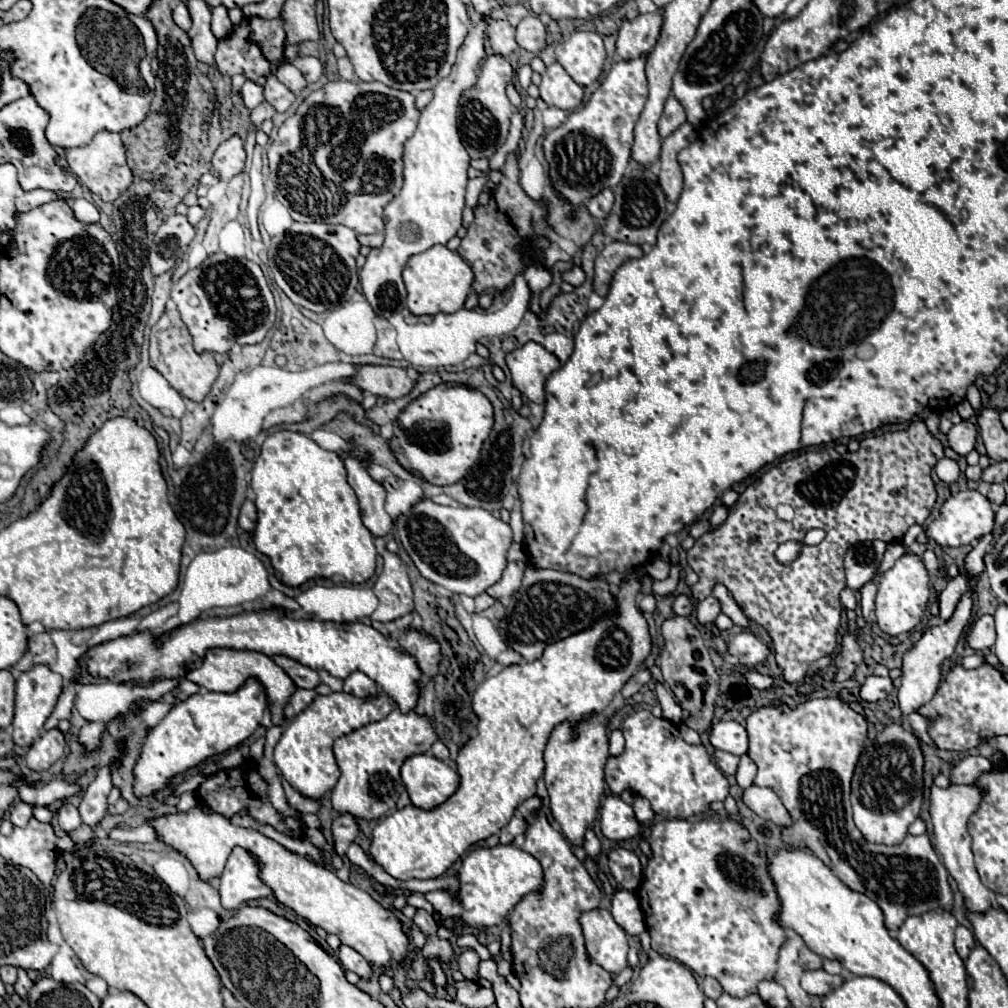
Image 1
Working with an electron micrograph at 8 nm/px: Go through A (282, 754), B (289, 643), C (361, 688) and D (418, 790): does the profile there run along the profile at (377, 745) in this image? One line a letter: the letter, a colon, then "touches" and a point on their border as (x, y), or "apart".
A: touches (348, 733)
B: touches (403, 711)
C: apart
D: touches (402, 764)

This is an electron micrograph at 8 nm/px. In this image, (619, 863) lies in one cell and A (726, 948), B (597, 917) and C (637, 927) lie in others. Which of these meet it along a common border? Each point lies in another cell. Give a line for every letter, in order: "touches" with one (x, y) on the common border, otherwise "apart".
A: touches (642, 878)
B: apart
C: touches (630, 891)

